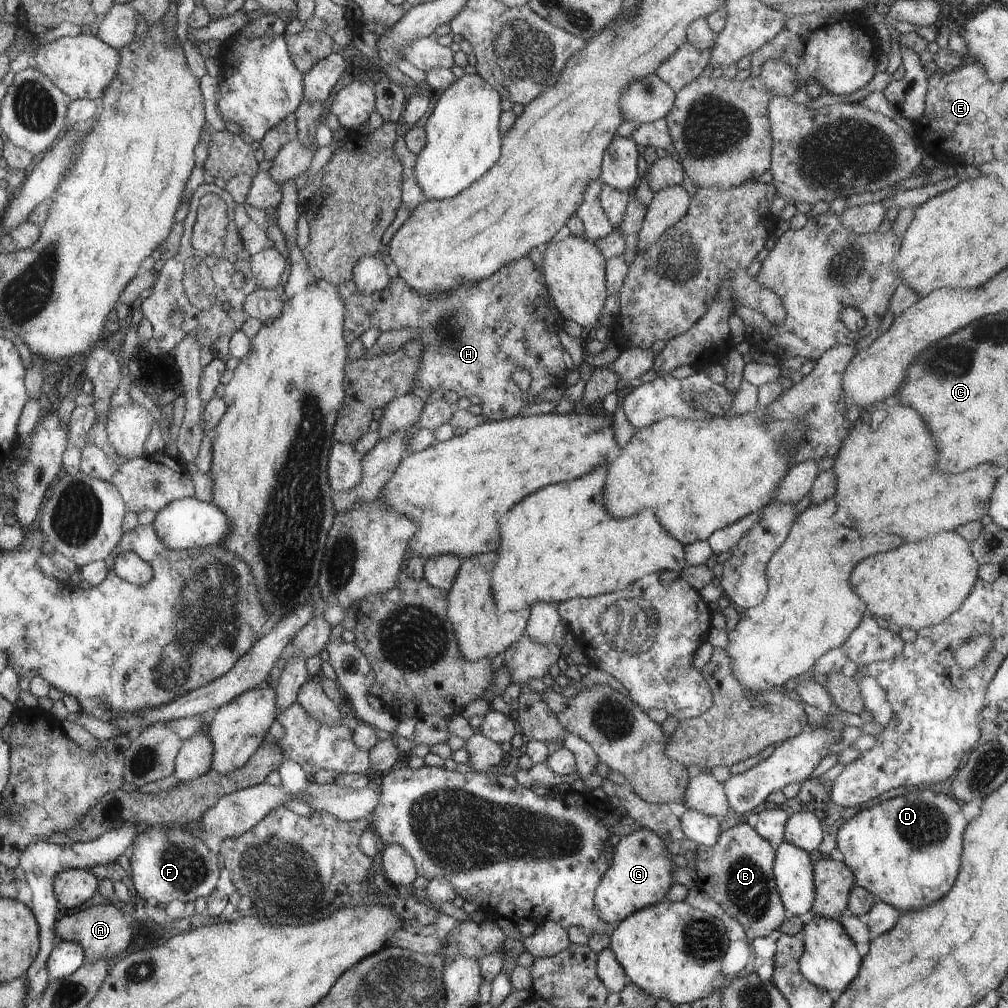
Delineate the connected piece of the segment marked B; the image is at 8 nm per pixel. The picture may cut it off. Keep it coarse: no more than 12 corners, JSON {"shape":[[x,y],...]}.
{"shape":[[745,822],[698,845],[690,883],[749,942],[789,915],[775,854]]}

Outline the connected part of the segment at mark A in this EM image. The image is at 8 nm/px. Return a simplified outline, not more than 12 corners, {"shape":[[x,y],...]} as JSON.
{"shape":[[117,902],[57,920],[55,934],[90,961],[128,948],[130,922]]}

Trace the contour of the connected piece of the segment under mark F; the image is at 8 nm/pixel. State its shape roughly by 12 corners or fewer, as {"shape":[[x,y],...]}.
{"shape":[[180,826],[130,848],[140,897],[165,908],[207,898],[218,856]]}

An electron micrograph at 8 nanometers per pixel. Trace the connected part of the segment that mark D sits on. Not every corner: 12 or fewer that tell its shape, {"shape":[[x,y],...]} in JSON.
{"shape":[[952,792],[858,812],[836,842],[856,886],[905,913],[940,900],[968,823]]}

